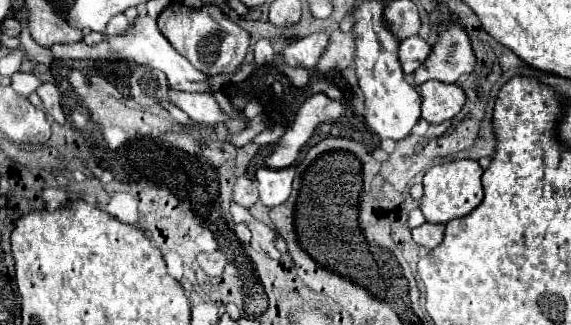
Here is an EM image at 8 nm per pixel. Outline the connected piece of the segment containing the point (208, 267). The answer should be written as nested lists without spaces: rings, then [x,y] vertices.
[[[215,250],[211,254],[199,254],[197,256],[197,262],[201,266],[201,270],[207,274],[207,276],[219,276],[225,268],[225,256],[221,250]]]

